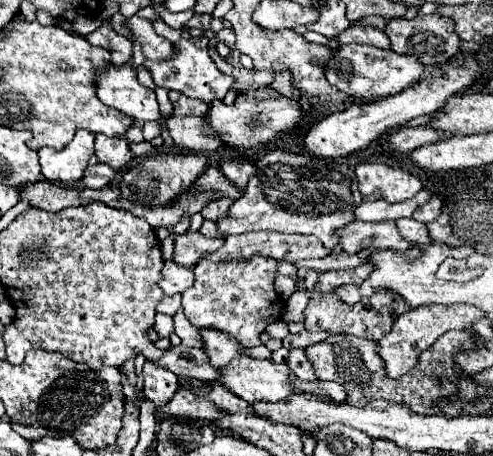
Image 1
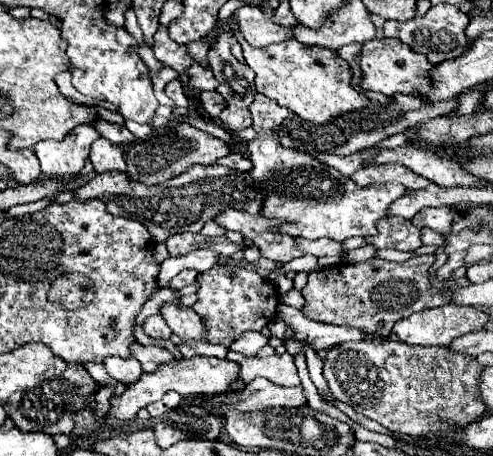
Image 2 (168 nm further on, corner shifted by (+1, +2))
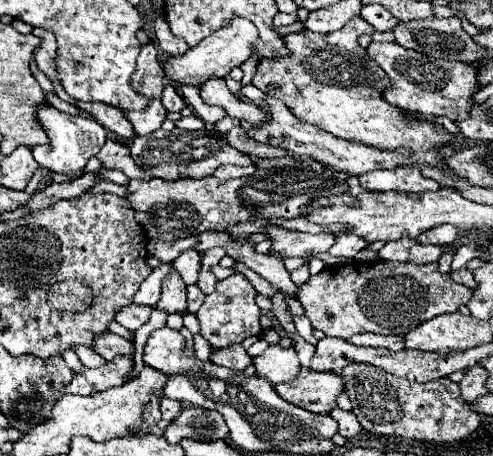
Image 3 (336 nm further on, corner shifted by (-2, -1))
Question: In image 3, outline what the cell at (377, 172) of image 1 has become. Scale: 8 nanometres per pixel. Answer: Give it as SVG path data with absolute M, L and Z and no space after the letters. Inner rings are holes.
M399 166L395 170L375 170L359 176L363 190L399 190L399 192L435 192L441 186L425 178L415 166Z

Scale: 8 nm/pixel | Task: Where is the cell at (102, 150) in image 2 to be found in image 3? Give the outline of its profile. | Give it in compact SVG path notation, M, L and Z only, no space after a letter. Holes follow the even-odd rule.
M107 138L107 142L103 144L101 152L97 154L97 160L105 166L105 168L115 168L121 170L127 178L139 178L139 180L149 180L151 176L147 176L147 172L143 172L131 158L129 148L117 140Z

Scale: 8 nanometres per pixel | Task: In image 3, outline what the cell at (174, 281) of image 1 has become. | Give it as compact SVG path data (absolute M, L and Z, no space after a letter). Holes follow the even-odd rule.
M187 250L173 262L173 266L185 284L197 284L197 276L201 270L201 254L197 250Z

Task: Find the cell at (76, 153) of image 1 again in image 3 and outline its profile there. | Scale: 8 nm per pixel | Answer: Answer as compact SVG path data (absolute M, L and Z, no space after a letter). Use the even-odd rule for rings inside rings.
M45 106L39 110L39 122L43 122L43 128L47 130L49 136L49 146L35 146L33 148L33 158L37 160L39 166L55 172L55 174L65 174L65 176L75 176L77 172L81 172L85 168L85 164L89 162L91 156L95 156L105 138L107 132L105 128L89 118L81 118L81 116L71 116L71 114L63 114L59 110L55 110L53 106Z

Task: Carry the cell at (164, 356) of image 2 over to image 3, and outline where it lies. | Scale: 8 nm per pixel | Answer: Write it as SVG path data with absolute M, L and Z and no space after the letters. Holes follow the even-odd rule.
M103 334L103 338L99 338L99 342L95 344L95 352L101 354L107 360L113 360L117 356L135 356L135 346L133 342L117 336L117 334Z

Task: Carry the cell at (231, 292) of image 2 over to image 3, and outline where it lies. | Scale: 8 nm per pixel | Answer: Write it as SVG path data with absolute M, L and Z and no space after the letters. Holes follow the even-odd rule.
M233 274L217 282L213 294L207 294L197 318L201 324L201 336L211 342L213 348L227 348L231 344L241 344L249 336L259 336L261 308L255 304L255 294L249 294L249 280L243 274Z

